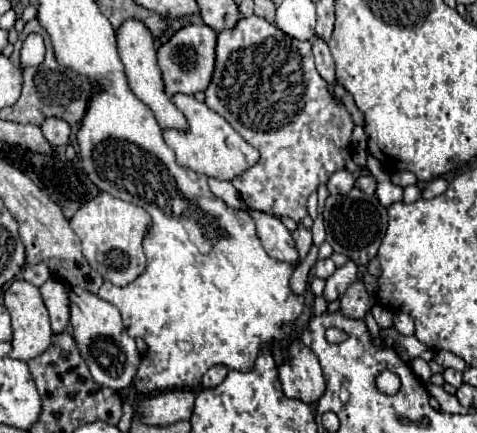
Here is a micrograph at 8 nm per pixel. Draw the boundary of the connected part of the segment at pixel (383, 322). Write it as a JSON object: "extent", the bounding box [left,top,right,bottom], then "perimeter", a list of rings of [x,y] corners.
{"extent":[372,306,394,328],"perimeter":[[[374,306],[372,316],[374,316],[374,320],[378,322],[380,328],[394,328],[394,320],[392,320],[394,314],[386,306]]]}

